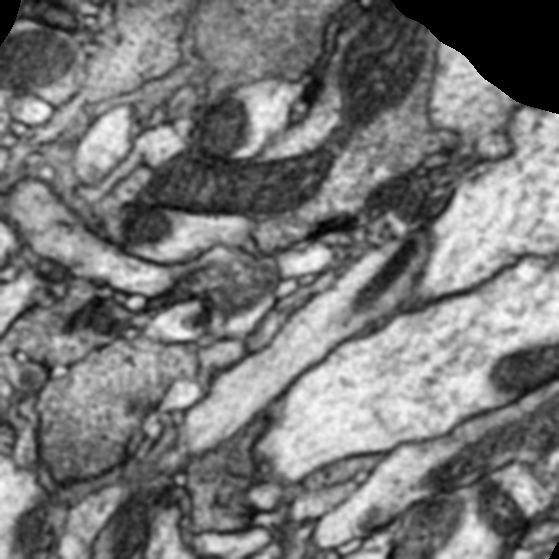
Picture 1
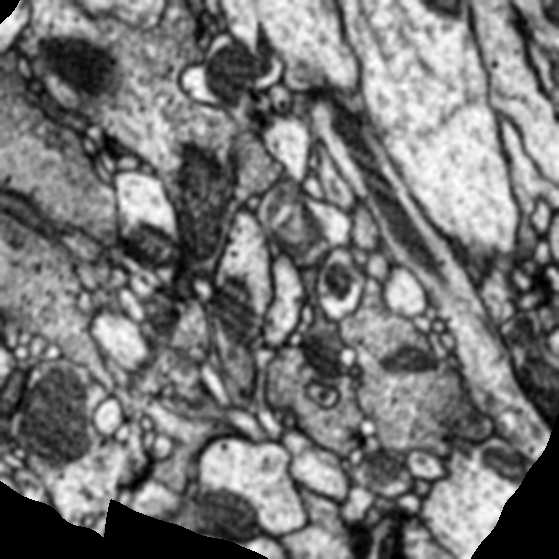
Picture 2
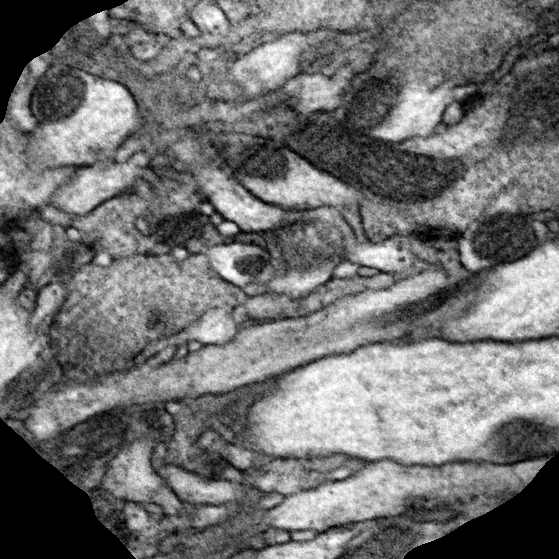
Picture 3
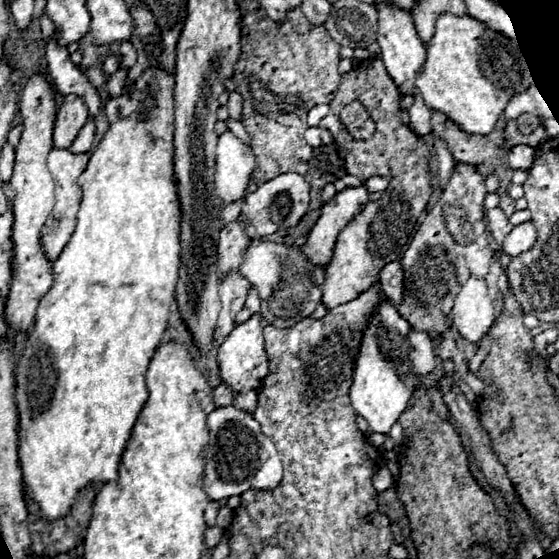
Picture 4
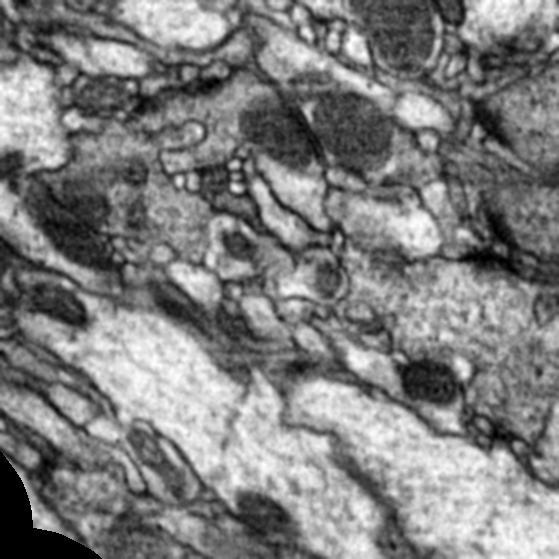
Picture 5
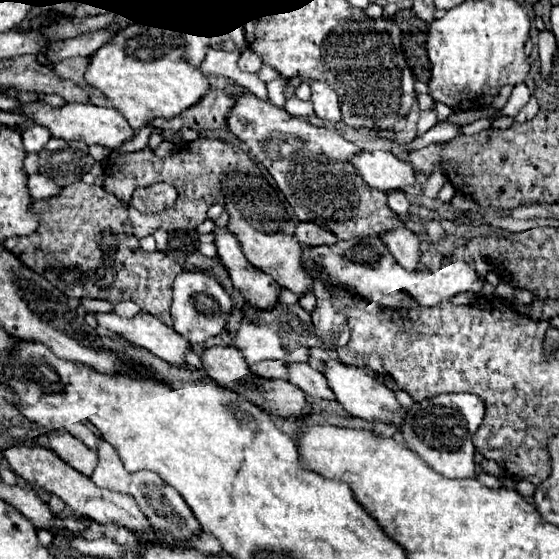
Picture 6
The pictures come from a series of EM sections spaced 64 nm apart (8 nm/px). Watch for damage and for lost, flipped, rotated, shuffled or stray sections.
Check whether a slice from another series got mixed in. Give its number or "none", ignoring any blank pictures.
none

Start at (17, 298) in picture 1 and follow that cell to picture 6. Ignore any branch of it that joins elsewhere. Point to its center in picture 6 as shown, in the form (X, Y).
(104, 126)

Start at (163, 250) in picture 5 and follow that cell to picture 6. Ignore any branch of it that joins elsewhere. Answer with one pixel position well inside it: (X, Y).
(128, 309)

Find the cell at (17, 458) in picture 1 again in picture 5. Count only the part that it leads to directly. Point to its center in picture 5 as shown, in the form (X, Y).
(74, 118)

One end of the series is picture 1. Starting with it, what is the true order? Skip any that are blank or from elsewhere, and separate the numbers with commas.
1, 3, 2, 4, 6, 5

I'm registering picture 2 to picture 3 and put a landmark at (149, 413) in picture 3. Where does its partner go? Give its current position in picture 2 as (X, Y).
(508, 342)

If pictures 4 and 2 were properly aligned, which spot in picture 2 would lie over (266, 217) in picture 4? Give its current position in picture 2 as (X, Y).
(344, 260)

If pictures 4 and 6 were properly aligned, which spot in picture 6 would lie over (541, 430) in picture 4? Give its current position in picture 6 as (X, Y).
(509, 153)

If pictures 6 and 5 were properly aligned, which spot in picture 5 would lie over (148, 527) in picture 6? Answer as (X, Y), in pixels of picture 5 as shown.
(139, 477)

